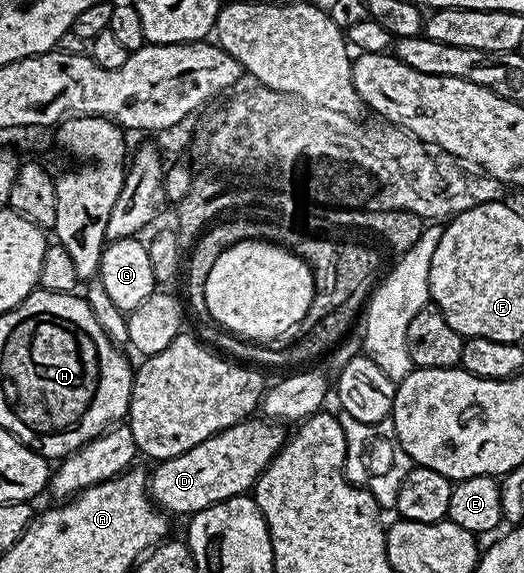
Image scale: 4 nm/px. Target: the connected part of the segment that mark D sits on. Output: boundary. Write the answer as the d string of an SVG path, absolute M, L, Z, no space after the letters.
M257 420L240 421L211 435L211 439L203 439L203 443L191 447L191 451L160 462L149 477L149 492L154 502L166 514L192 515L220 501L248 494L287 440L287 433L276 420Z

